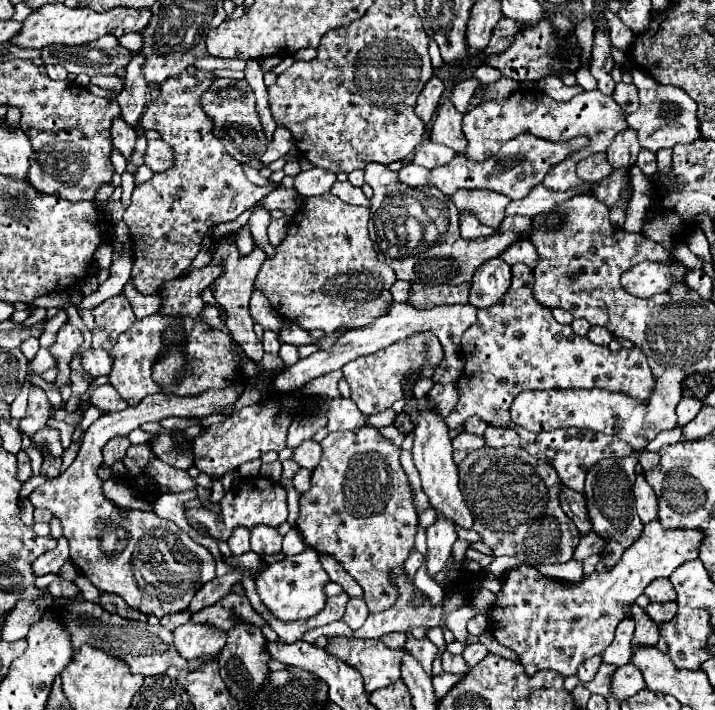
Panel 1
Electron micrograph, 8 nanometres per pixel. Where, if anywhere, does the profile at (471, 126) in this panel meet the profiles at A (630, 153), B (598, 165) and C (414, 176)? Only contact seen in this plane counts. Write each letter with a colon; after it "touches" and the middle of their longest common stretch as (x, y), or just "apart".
A: touches (615, 137)
B: touches (584, 158)
C: apart

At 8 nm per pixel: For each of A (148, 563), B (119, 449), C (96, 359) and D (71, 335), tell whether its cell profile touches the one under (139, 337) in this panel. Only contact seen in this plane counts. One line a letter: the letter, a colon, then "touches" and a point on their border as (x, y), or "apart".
A: touches (143, 397)
B: apart
C: touches (112, 361)
D: apart

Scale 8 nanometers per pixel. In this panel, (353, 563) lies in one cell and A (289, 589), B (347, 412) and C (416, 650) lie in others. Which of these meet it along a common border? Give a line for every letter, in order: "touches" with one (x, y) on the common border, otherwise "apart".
A: touches (313, 549)
B: touches (347, 430)
C: apart

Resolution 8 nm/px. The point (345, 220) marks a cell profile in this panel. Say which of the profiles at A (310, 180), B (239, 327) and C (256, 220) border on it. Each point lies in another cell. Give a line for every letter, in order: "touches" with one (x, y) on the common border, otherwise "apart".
A: touches (318, 195)
B: touches (257, 273)
C: touches (272, 254)

